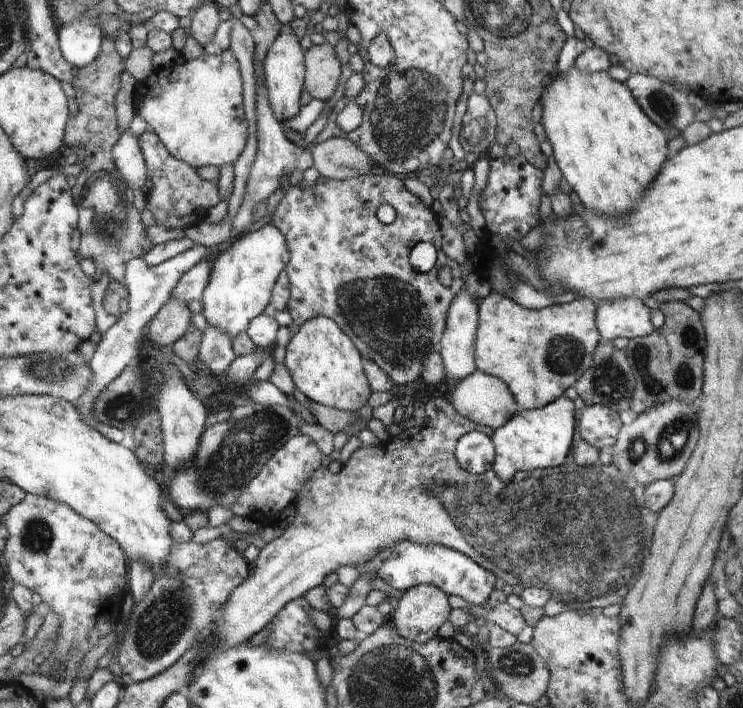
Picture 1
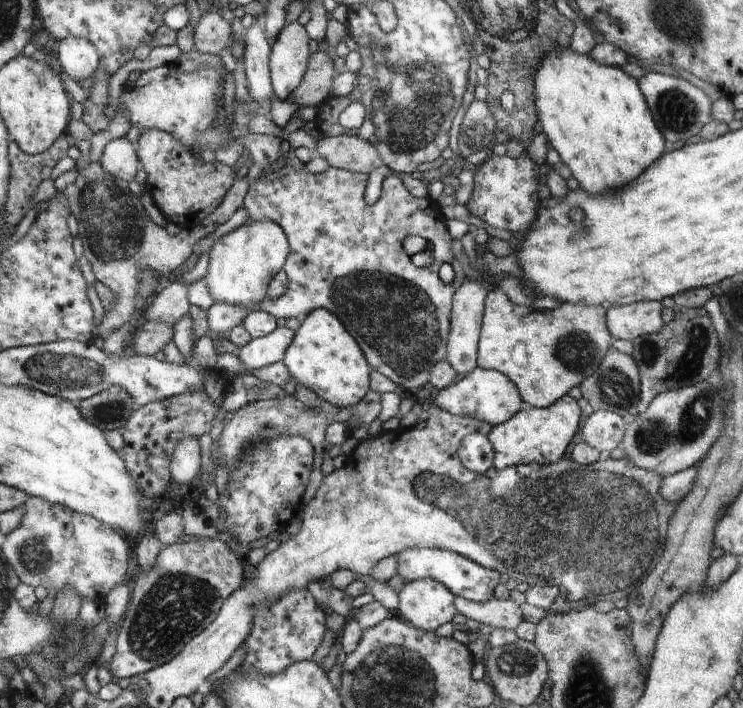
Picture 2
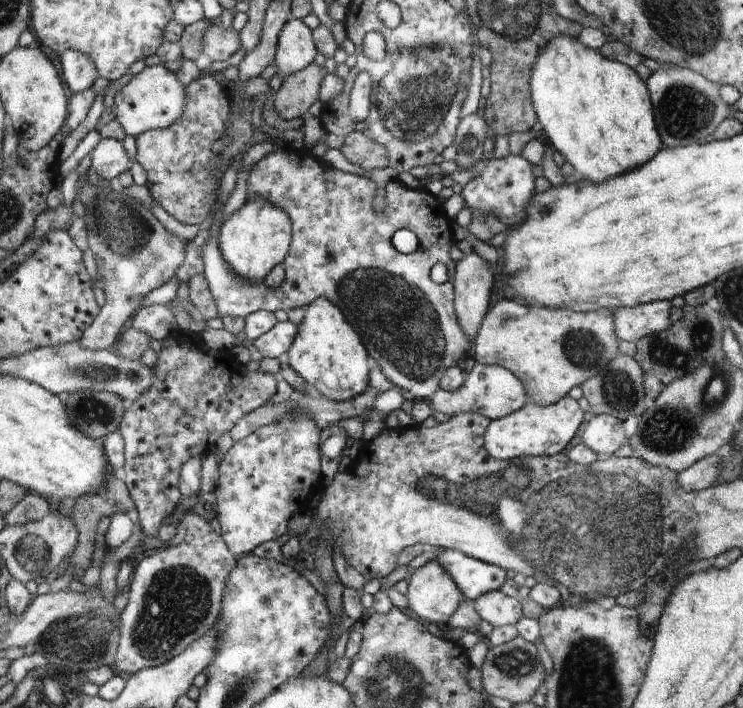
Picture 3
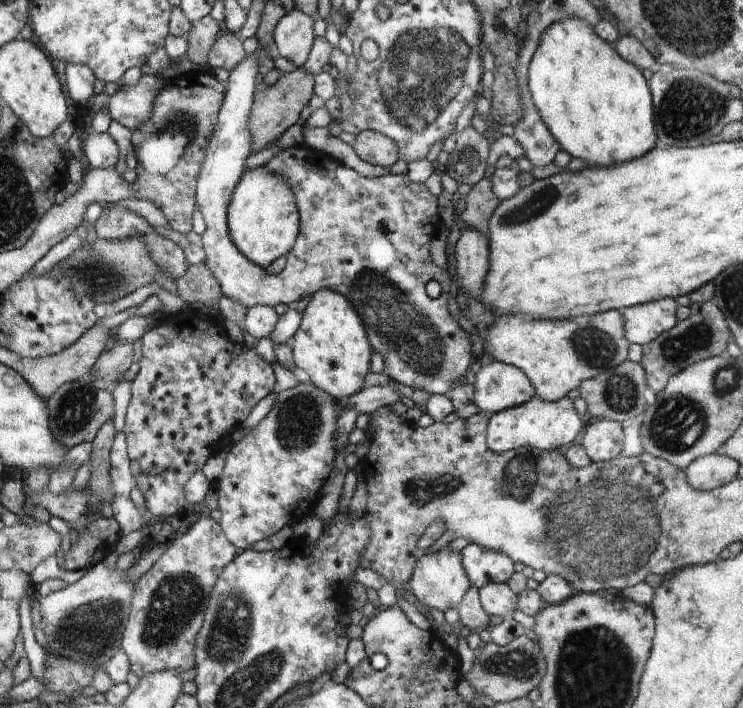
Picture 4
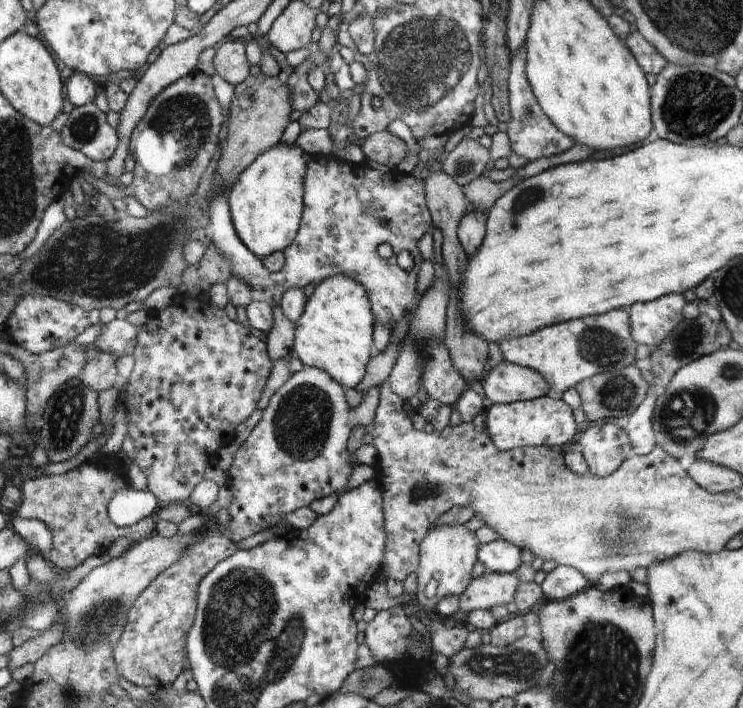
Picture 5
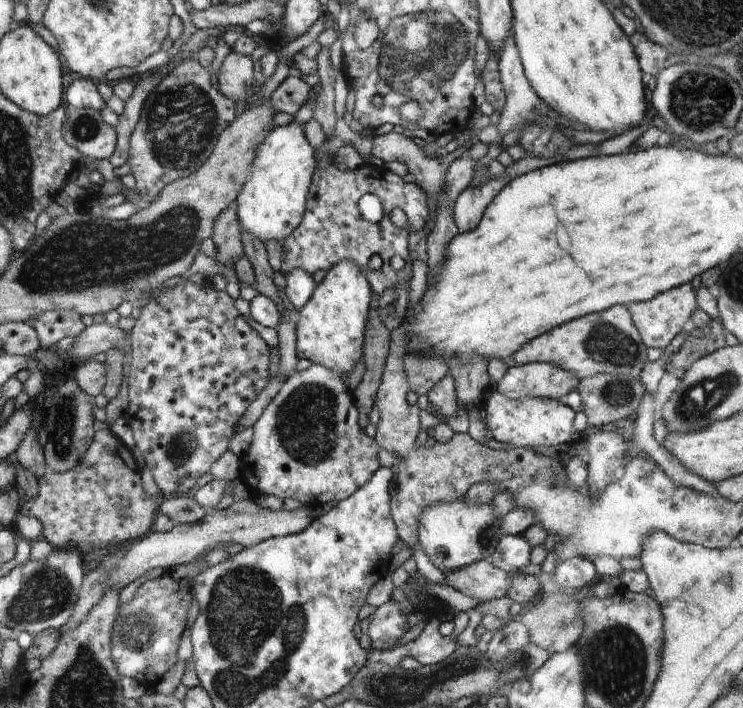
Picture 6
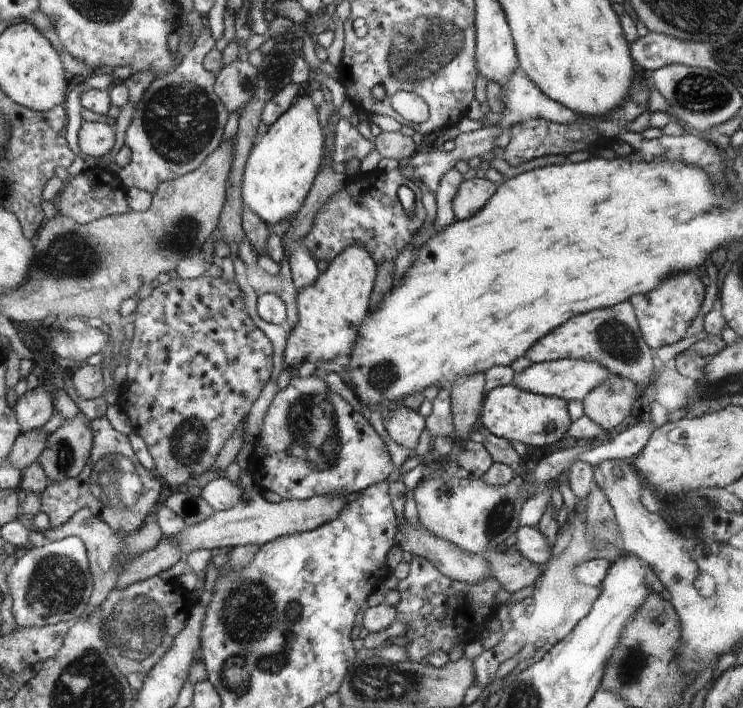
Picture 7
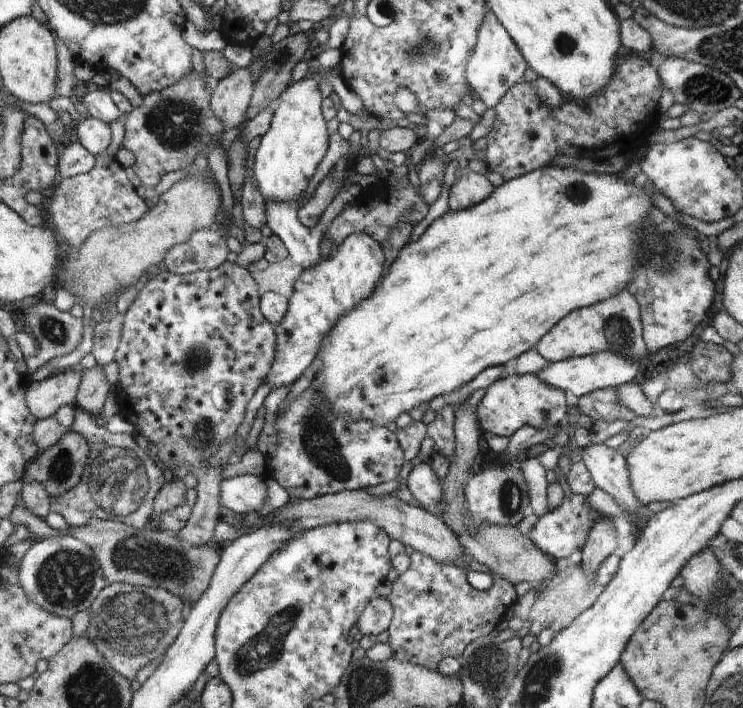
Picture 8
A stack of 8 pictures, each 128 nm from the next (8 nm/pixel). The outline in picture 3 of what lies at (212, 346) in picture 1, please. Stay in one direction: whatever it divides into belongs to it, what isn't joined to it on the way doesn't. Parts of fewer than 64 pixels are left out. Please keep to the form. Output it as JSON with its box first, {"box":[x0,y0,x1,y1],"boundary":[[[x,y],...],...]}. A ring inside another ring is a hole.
{"box":[202,146,474,400],"boundary":[[[286,146],[284,149],[275,150],[274,152],[264,156],[262,160],[258,160],[254,166],[249,170],[250,175],[248,176],[248,186],[247,188],[247,200],[256,200],[256,198],[266,198],[268,202],[274,202],[274,206],[282,206],[282,210],[286,210],[290,214],[290,218],[293,220],[293,242],[292,248],[289,249],[288,257],[285,261],[286,267],[286,279],[278,288],[270,288],[266,286],[263,282],[250,282],[246,278],[240,278],[238,274],[234,274],[234,270],[230,270],[230,264],[226,262],[226,258],[222,255],[221,247],[218,246],[218,234],[220,234],[220,219],[222,217],[222,211],[226,205],[226,200],[224,204],[220,202],[220,182],[218,182],[218,188],[216,188],[216,196],[214,196],[213,210],[215,215],[214,221],[211,223],[210,229],[207,231],[206,242],[203,244],[202,260],[203,269],[205,274],[206,282],[214,296],[214,302],[216,302],[216,308],[218,308],[218,314],[220,317],[230,317],[230,318],[243,318],[249,316],[250,313],[256,312],[258,310],[268,310],[270,312],[276,312],[276,310],[284,310],[284,312],[289,312],[293,308],[302,308],[302,306],[312,305],[314,301],[318,298],[329,299],[330,302],[334,302],[345,314],[345,318],[353,324],[353,327],[357,330],[358,334],[361,336],[367,350],[369,353],[377,359],[378,366],[382,368],[382,372],[386,375],[386,378],[396,387],[400,392],[405,393],[407,396],[416,400],[428,400],[433,396],[434,393],[440,388],[440,382],[445,376],[446,370],[450,366],[458,366],[461,360],[464,360],[472,355],[472,350],[474,349],[473,342],[470,342],[470,336],[466,334],[465,330],[461,326],[460,322],[456,322],[456,314],[454,314],[454,306],[452,306],[452,282],[454,282],[454,262],[452,258],[448,256],[450,248],[452,248],[452,228],[450,228],[451,219],[446,215],[443,207],[443,203],[434,196],[426,188],[408,188],[406,184],[402,184],[400,180],[393,179],[390,180],[384,187],[386,191],[386,208],[376,212],[374,210],[374,198],[376,198],[377,184],[374,180],[365,178],[364,176],[355,175],[352,173],[345,173],[331,166],[330,163],[326,162],[324,159],[319,159],[315,157],[312,153],[304,150],[292,149]],[[406,229],[410,232],[416,234],[418,238],[418,250],[416,252],[410,253],[400,253],[396,250],[395,246],[392,244],[392,235],[396,230]],[[438,262],[443,262],[447,268],[448,279],[445,283],[437,284],[430,277],[430,270],[434,264]]]}

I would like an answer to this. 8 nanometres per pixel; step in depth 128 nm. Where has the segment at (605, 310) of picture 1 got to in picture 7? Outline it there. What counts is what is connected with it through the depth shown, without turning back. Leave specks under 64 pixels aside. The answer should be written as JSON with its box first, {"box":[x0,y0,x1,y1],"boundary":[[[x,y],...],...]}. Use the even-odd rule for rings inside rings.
{"box":[630,272,704,351],"boundary":[[[694,272],[676,274],[666,282],[662,282],[658,290],[652,290],[650,294],[636,294],[634,298],[630,298],[630,302],[634,302],[644,341],[650,345],[650,350],[657,351],[661,346],[678,342],[684,336],[692,318],[698,314],[702,300],[704,300],[704,286],[694,276]]]}

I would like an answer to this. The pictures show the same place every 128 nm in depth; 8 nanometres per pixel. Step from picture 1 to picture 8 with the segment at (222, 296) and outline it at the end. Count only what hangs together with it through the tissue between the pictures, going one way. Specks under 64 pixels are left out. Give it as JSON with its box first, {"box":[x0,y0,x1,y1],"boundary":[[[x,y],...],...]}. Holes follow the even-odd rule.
{"box":[254,80,328,202],"boundary":[[[316,80],[292,82],[279,96],[280,104],[272,114],[270,128],[261,136],[254,163],[254,180],[267,202],[292,202],[309,188],[318,164],[328,148],[326,122],[320,112],[322,96]]]}

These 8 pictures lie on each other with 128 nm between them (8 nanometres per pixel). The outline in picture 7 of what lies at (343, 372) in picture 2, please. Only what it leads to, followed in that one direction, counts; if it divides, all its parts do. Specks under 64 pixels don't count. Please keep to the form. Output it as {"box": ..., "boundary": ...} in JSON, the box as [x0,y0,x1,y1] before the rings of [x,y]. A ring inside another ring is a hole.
{"box":[283,246,377,376],"boundary":[[[350,246],[329,263],[328,268],[319,273],[318,280],[302,290],[298,290],[296,306],[298,322],[289,332],[283,354],[284,367],[293,369],[293,376],[304,362],[332,362],[338,356],[350,356],[356,344],[358,329],[369,316],[370,296],[377,275],[377,260],[370,255],[364,246]]]}

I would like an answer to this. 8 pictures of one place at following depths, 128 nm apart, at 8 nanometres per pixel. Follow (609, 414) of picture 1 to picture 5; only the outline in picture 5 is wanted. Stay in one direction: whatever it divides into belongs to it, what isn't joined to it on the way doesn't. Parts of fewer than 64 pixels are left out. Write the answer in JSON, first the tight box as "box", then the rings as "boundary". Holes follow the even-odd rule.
{"box":[579,419,633,477],"boundary":[[[598,419],[585,426],[579,450],[592,474],[606,477],[633,454],[627,432],[610,420]]]}

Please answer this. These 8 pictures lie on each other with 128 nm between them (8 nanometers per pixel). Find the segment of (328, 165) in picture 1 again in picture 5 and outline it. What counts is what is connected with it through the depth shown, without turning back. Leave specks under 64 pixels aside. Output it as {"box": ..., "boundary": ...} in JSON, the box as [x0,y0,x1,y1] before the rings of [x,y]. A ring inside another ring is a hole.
{"box":[360,129,408,168],"boundary":[[[387,129],[370,134],[360,148],[366,160],[393,168],[396,168],[408,153],[407,144]]]}

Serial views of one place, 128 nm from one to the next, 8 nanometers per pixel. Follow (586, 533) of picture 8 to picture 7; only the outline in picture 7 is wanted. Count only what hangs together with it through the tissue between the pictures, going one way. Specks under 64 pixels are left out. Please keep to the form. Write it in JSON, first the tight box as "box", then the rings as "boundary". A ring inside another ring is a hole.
{"box":[516,526,552,566],"boundary":[[[538,526],[518,527],[516,530],[516,548],[526,560],[544,566],[552,558],[552,544],[538,530]]]}

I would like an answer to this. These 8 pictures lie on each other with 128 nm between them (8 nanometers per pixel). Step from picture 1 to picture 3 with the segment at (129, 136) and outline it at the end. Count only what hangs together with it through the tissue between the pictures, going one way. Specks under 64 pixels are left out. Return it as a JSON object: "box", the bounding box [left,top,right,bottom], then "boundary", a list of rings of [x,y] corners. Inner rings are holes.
{"box":[90,138,132,180],"boundary":[[[102,138],[90,151],[92,170],[100,176],[109,180],[118,179],[132,162],[124,150],[122,142],[118,140],[106,140]]]}

